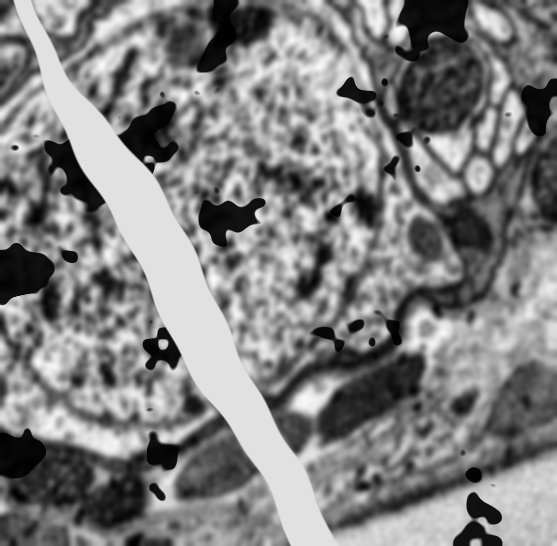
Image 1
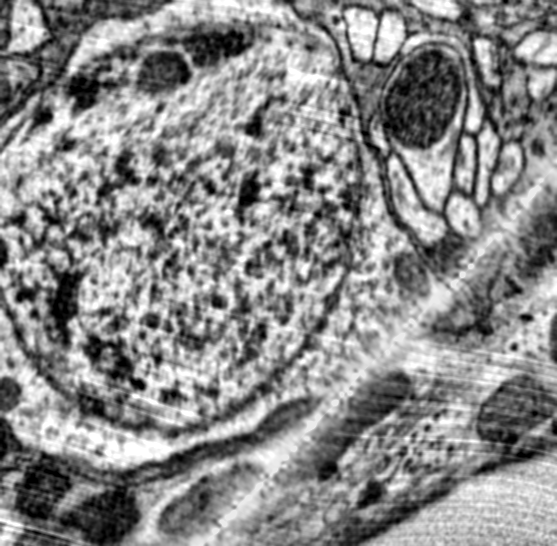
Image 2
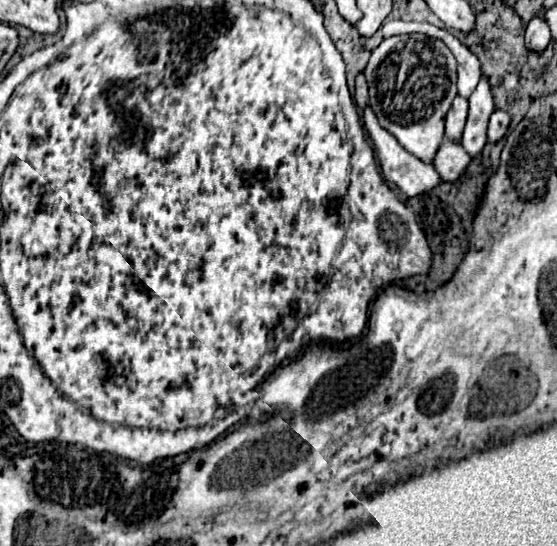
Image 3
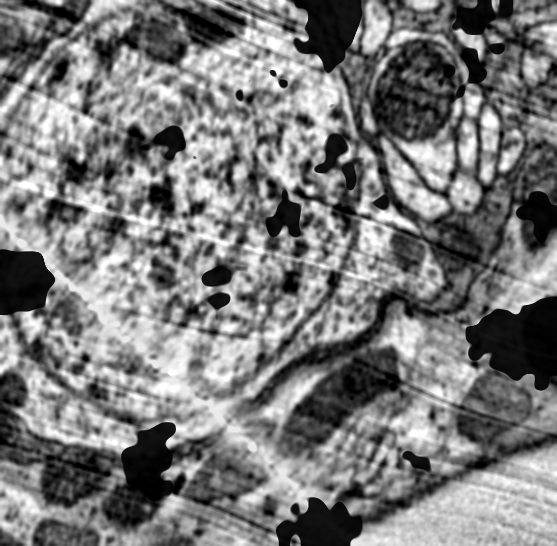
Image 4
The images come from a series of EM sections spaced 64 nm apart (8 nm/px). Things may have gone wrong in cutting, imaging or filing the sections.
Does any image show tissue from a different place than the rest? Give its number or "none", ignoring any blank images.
none

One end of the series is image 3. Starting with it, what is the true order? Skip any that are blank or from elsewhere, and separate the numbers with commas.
3, 1, 4, 2

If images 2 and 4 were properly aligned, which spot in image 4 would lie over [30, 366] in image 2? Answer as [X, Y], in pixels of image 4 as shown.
[34, 364]

